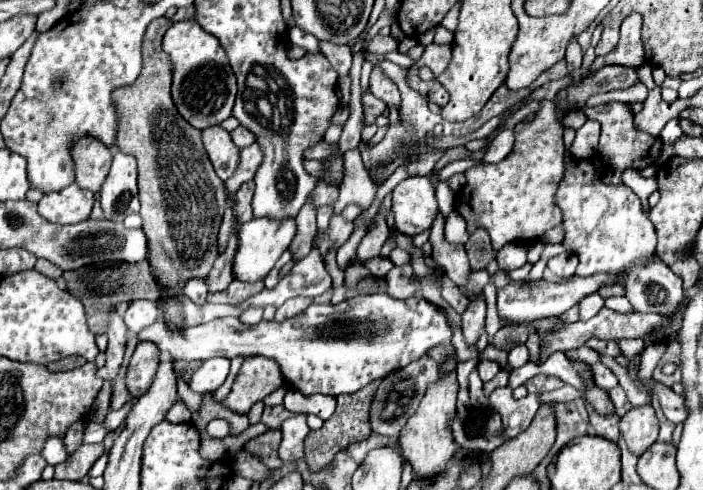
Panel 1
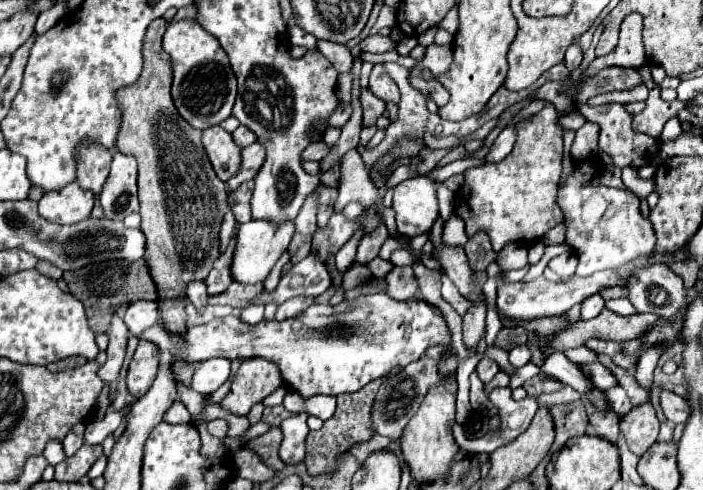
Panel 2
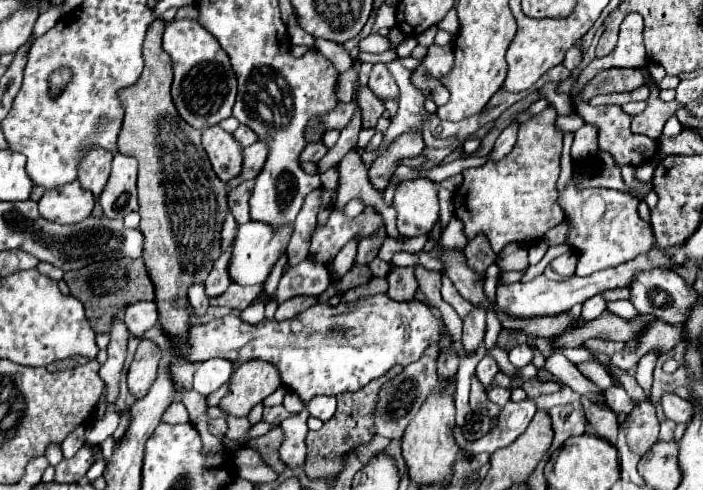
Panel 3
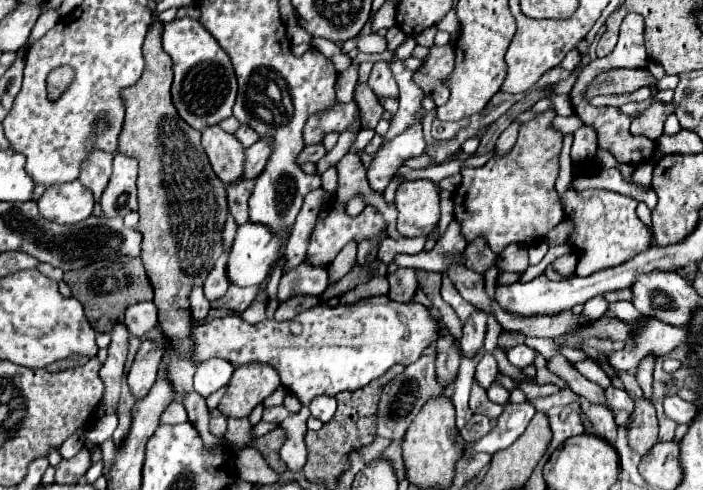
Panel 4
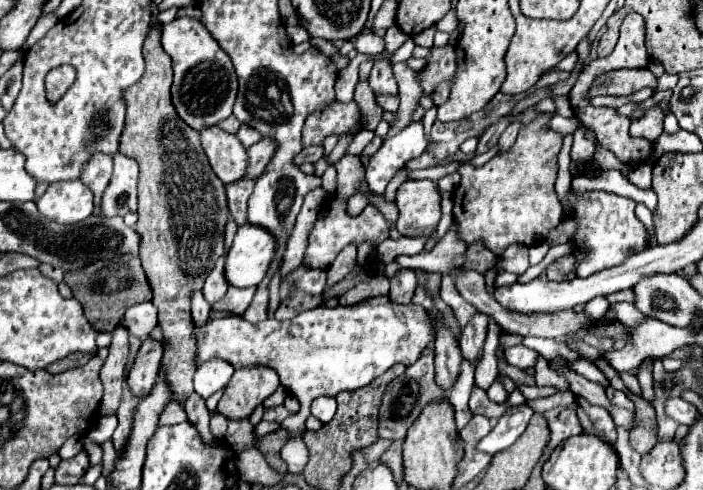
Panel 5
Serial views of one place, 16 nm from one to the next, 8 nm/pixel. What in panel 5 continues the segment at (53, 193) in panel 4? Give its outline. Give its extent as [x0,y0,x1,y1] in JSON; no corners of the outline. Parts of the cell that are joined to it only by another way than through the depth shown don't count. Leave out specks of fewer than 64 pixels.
[38,180,94,224]

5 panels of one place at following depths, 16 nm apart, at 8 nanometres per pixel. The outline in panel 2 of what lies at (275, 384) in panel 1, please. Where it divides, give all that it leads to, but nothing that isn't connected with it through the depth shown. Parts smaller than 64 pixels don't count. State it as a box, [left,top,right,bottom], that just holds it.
[220,360,282,416]

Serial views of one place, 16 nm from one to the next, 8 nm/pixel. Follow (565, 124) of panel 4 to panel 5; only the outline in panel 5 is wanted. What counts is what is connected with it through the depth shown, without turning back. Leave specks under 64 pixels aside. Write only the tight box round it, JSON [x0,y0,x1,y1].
[548,114,578,134]

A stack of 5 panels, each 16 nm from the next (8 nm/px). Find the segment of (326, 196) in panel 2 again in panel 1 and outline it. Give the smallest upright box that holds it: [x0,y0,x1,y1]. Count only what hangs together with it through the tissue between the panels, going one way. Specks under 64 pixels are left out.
[310,182,338,206]

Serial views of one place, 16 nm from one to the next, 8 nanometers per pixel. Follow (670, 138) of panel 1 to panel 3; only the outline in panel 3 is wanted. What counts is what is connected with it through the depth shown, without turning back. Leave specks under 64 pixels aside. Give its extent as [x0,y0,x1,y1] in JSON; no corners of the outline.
[662,116,682,137]

